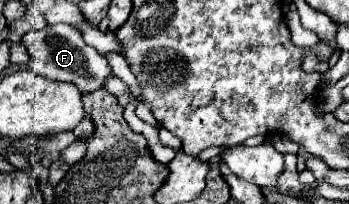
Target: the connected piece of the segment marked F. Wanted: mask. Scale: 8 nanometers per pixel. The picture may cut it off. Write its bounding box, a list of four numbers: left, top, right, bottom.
[24,24,112,92]

